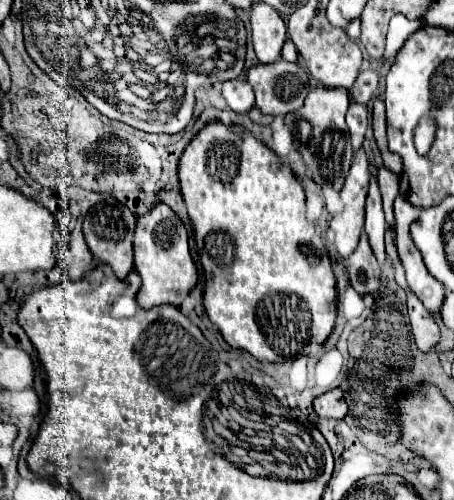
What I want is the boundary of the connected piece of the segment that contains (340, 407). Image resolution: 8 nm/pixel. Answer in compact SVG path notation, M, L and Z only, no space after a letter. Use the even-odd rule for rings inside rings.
M332 389L332 391L328 391L328 393L318 395L318 397L314 399L312 407L314 407L314 415L316 415L316 417L336 419L336 421L340 421L340 419L346 415L346 411L348 411L348 407L346 407L346 403L344 403L344 395L342 395L340 389Z

